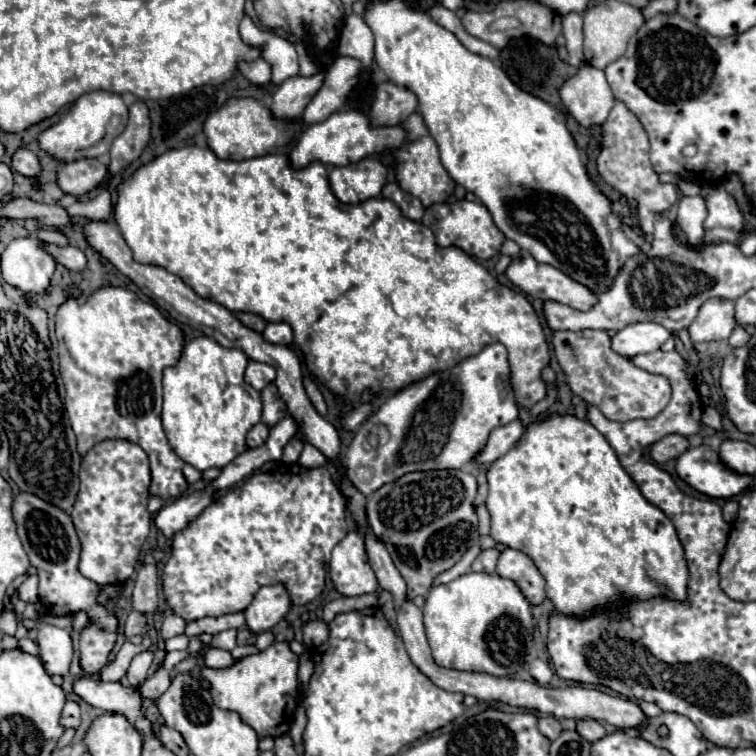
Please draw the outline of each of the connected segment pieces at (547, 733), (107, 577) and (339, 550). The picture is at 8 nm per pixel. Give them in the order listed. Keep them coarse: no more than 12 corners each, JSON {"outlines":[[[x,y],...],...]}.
{"outlines":[[[550,715],[538,719],[538,729],[550,741],[562,733],[558,719]],[[100,441],[70,515],[80,573],[134,573],[152,525],[148,455]],[[350,531],[334,547],[330,577],[346,597],[376,593],[364,539]]]}

